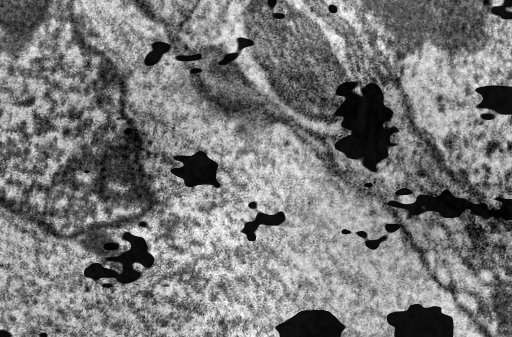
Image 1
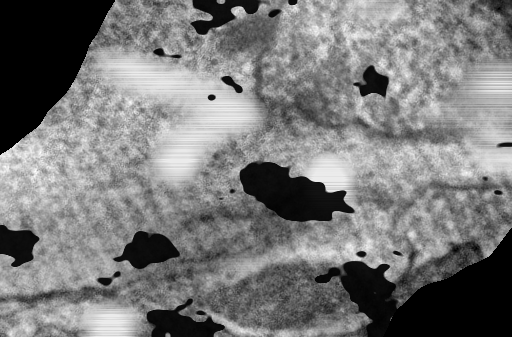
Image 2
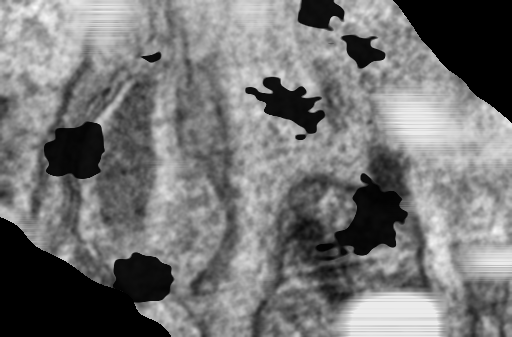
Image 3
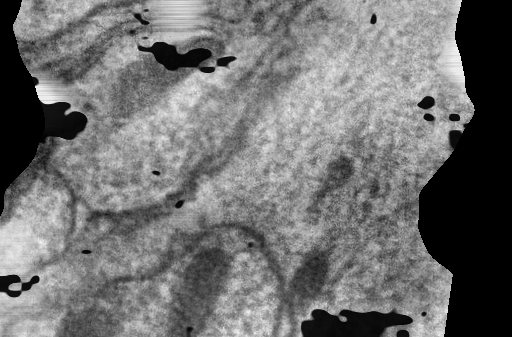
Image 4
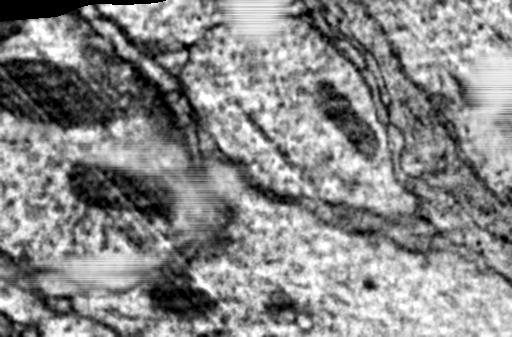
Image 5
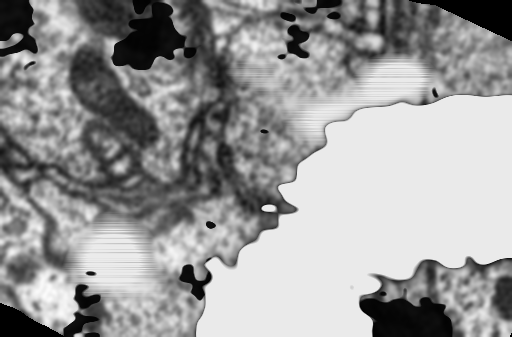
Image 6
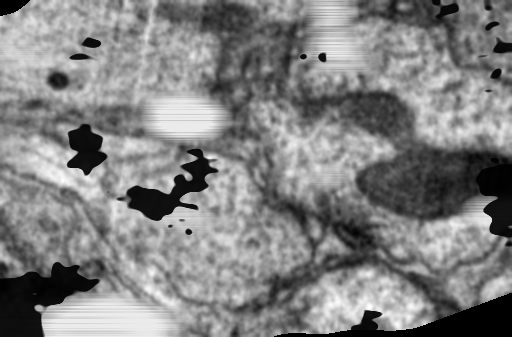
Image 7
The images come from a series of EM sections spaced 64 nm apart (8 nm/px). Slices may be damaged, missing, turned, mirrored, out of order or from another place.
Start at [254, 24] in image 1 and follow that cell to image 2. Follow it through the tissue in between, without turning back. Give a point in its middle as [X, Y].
[323, 268]

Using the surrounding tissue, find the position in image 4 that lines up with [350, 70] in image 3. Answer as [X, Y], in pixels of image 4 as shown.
[360, 191]

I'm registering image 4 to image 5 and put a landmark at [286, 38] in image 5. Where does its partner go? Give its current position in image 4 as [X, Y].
[86, 103]

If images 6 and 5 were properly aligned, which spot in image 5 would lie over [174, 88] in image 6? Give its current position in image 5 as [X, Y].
[160, 146]

